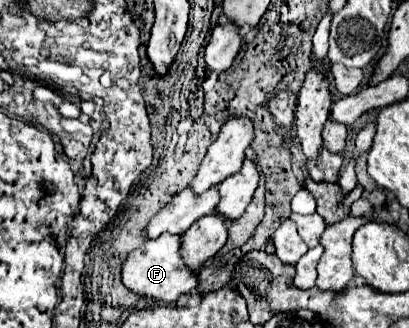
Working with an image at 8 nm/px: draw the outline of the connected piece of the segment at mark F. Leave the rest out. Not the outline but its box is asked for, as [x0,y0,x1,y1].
[120,234,198,304]

